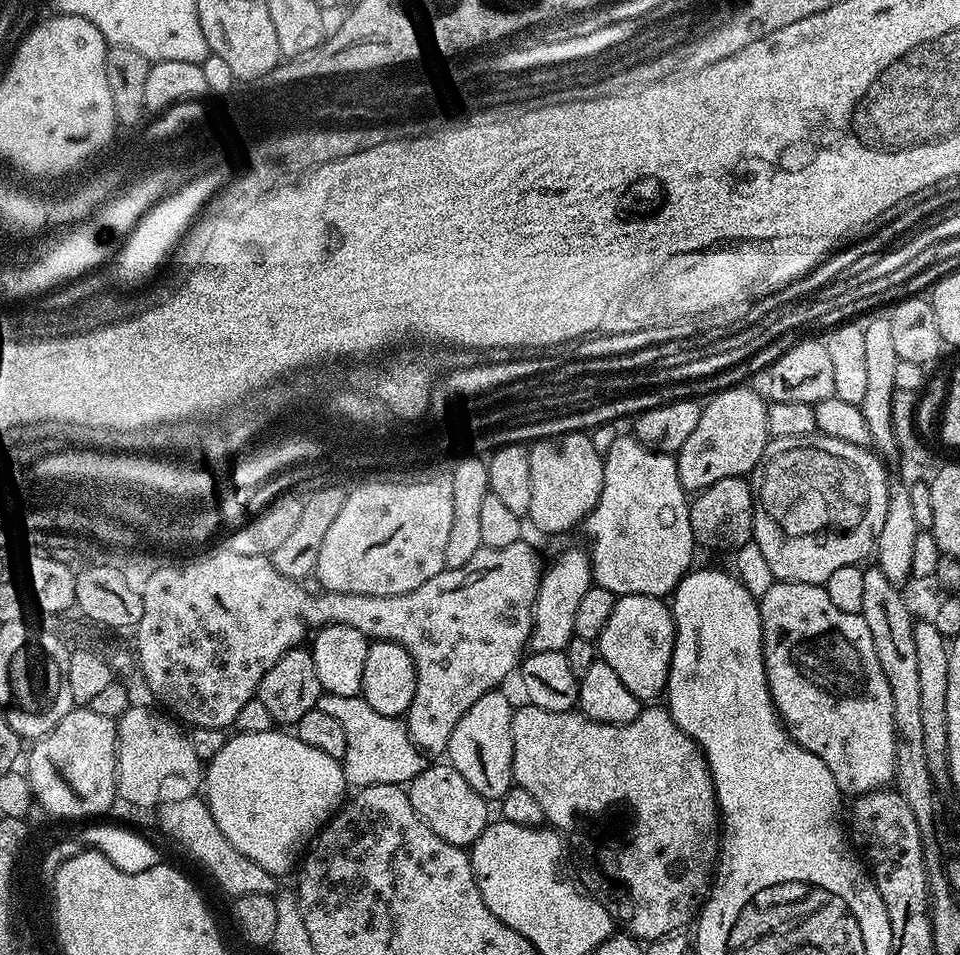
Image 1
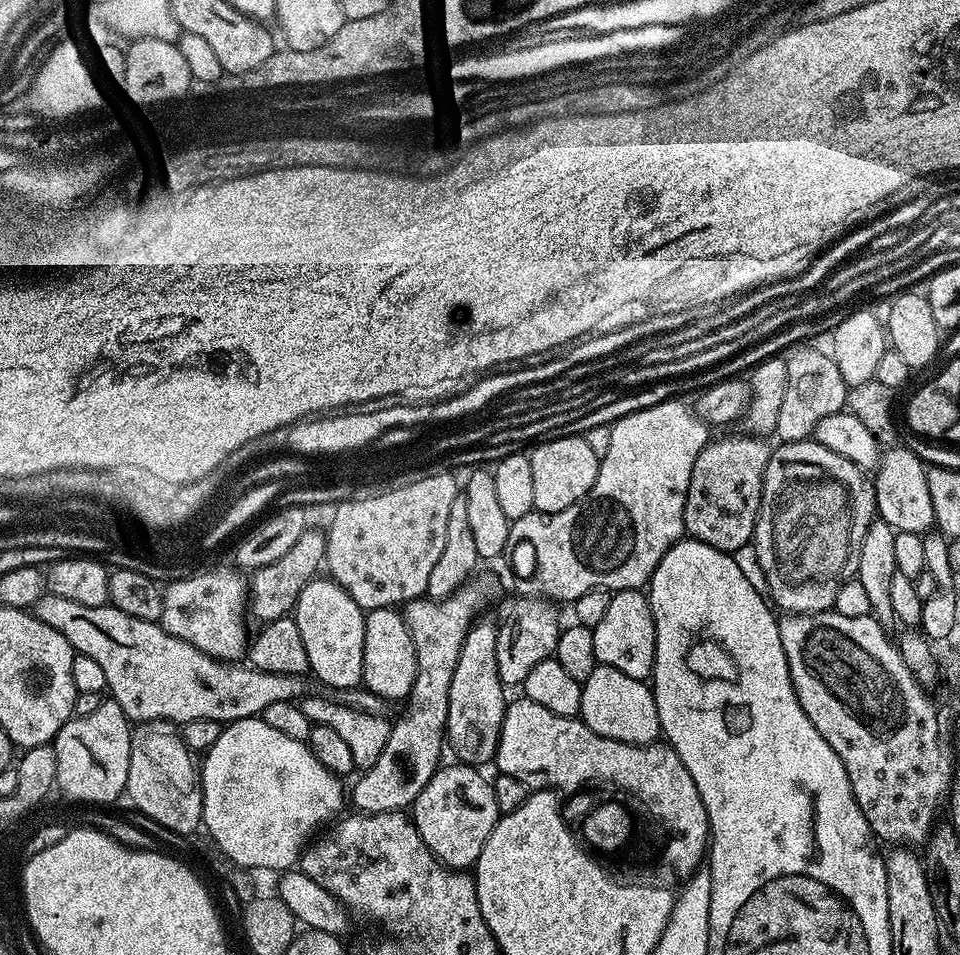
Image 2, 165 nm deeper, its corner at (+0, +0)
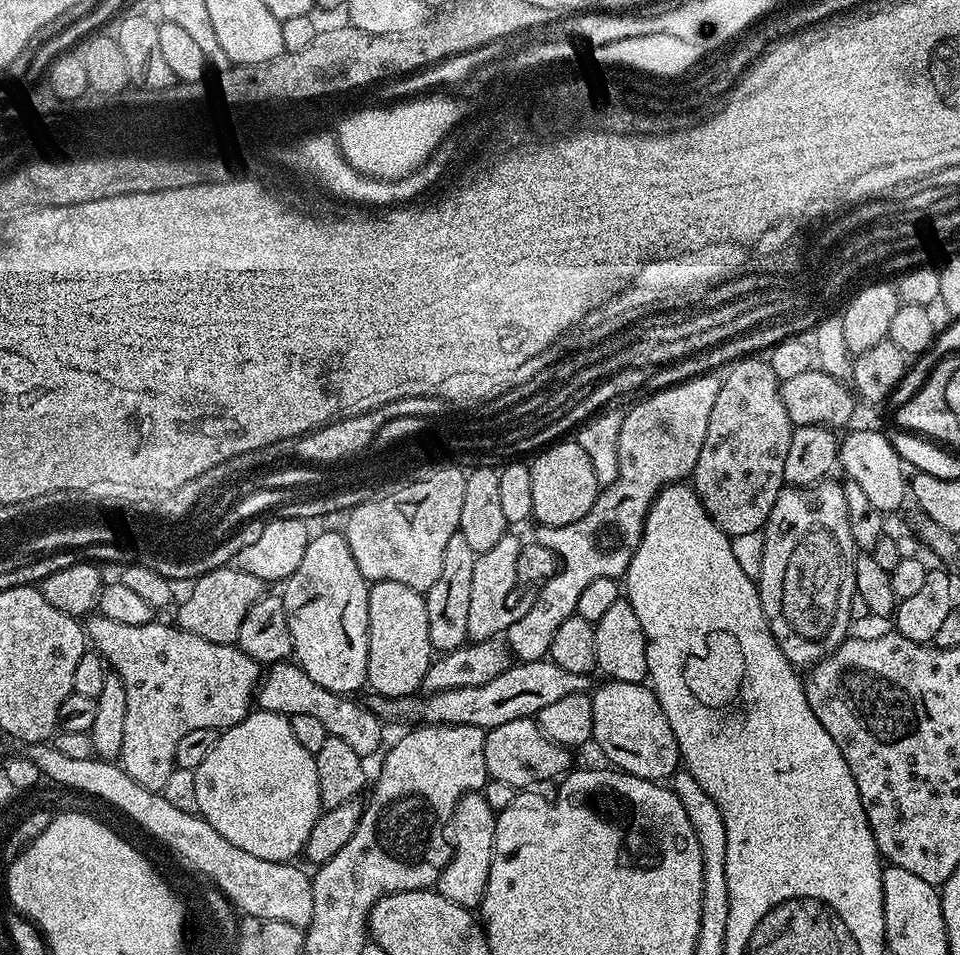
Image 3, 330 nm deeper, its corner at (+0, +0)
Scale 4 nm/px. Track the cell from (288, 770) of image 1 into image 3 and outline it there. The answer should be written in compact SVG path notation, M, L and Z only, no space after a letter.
M253 710L249 712L248 717L242 722L238 722L232 728L225 728L216 737L216 745L214 750L210 750L210 754L206 754L206 759L202 762L202 766L194 769L196 776L196 804L199 815L203 816L206 822L210 822L210 826L214 826L214 830L218 830L218 834L222 834L222 838L226 838L226 842L230 842L233 846L238 846L238 850L246 850L246 854L254 854L254 858L266 858L270 862L295 861L304 851L306 842L310 838L310 830L314 830L314 822L321 814L320 791L318 790L318 766L313 753L306 751L298 738L294 738L294 730L290 730L290 719L287 716L281 716L279 712L265 712L263 710Z

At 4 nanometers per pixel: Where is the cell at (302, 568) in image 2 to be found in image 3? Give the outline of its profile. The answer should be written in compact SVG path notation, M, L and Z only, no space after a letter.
M239 566L212 569L191 581L192 589L184 601L181 599L180 613L174 617L175 623L188 632L197 632L202 638L219 644L236 644L242 618L266 595L265 581L246 574Z

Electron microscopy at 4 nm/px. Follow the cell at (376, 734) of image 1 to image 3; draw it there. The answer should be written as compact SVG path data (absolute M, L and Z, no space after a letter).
M285 662L282 664L273 664L263 673L262 679L257 687L254 697L255 703L259 705L265 712L279 712L281 716L291 717L294 714L311 714L314 718L318 718L318 722L322 722L322 726L326 726L329 736L334 738L342 738L342 742L348 743L354 749L354 754L358 754L362 758L369 758L376 751L381 751L380 743L384 740L385 725L374 713L369 711L366 706L360 705L354 701L351 695L331 692L322 686L318 686L318 682L314 682L314 678L310 678L310 674L306 674L300 665L295 662Z

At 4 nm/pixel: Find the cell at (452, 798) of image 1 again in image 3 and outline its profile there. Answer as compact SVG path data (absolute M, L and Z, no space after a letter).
M476 790L469 791L456 804L450 825L452 856L434 885L442 898L450 898L450 902L469 910L479 909L486 894L486 882L490 878L497 815L490 802L486 802L486 798Z

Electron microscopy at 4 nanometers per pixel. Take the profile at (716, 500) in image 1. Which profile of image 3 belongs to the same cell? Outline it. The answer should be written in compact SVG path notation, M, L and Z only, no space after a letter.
M749 358L747 360L737 360L735 364L727 369L726 375L720 381L718 398L714 398L714 410L710 410L710 426L706 426L706 442L702 442L702 450L698 454L698 462L692 471L690 484L691 487L696 489L696 497L702 502L706 514L710 514L712 521L731 538L740 534L754 534L761 531L765 522L770 518L770 510L774 510L774 502L778 502L778 494L786 486L784 479L786 453L790 450L790 438L794 431L794 425L780 397L781 381L776 378L775 372L767 359Z

